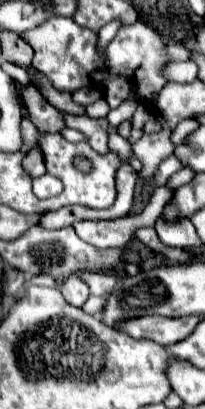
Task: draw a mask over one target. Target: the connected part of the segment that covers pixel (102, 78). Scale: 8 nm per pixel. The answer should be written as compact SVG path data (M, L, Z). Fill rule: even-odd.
M50 18L48 22L24 32L22 38L36 52L32 66L38 68L52 82L52 86L56 86L56 90L74 92L84 86L100 84L104 86L104 98L110 104L110 108L118 108L130 92L136 92L140 102L154 106L154 94L158 94L166 84L166 80L160 74L160 68L168 64L168 58L162 52L162 40L144 22L122 26L114 40L108 44L106 58L102 58L96 50L96 32L78 26L72 18ZM124 68L136 68L136 72L124 72Z

